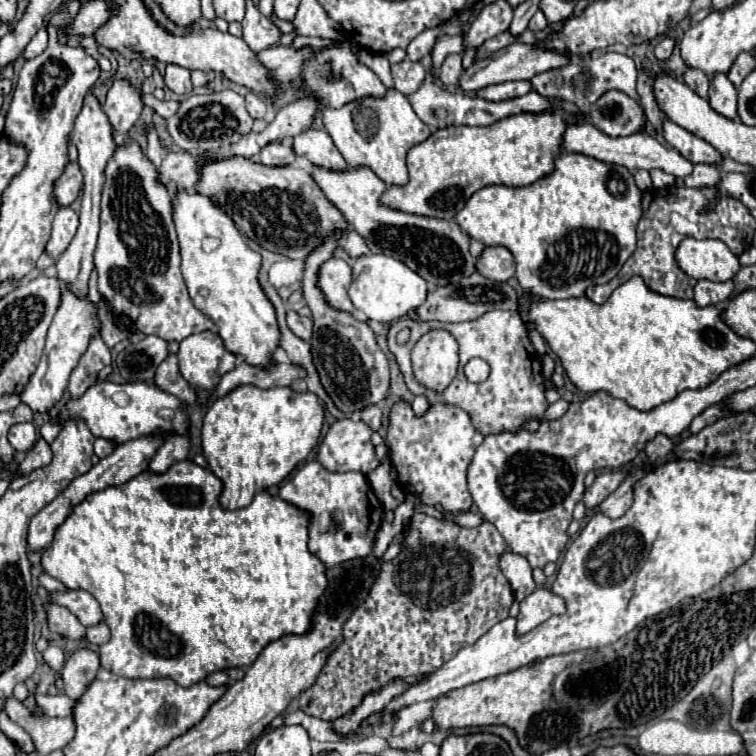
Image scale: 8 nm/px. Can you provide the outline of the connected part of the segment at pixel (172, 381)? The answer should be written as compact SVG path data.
M169 353L169 357L157 367L155 373L155 383L159 389L179 397L185 403L195 403L195 391L191 389L191 385L181 377L179 367L177 367L177 355Z

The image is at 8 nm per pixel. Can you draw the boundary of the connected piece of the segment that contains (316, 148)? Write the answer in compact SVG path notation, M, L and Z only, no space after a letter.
M307 129L293 137L293 149L297 155L307 157L313 165L321 165L333 171L343 171L347 169L347 161L341 157L337 151L333 139L329 137L327 131L323 129Z

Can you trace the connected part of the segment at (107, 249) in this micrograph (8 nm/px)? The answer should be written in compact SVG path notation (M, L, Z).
M129 79L113 81L103 111L107 113L111 127L115 129L115 143L117 151L109 159L107 165L107 181L103 187L103 201L101 201L101 231L95 249L95 269L99 273L99 293L111 307L115 319L135 331L143 331L145 335L157 335L165 341L183 341L185 337L201 331L217 331L215 323L205 317L191 301L187 293L187 285L183 281L179 269L179 241L173 225L173 201L169 191L157 181L157 169L145 157L139 145L127 139L127 131L135 125L143 109L141 93L133 87Z

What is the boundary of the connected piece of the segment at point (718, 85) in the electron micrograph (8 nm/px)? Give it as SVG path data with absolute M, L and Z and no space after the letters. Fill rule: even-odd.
M717 73L711 77L709 103L719 115L727 119L737 119L737 89L727 79L727 75Z

